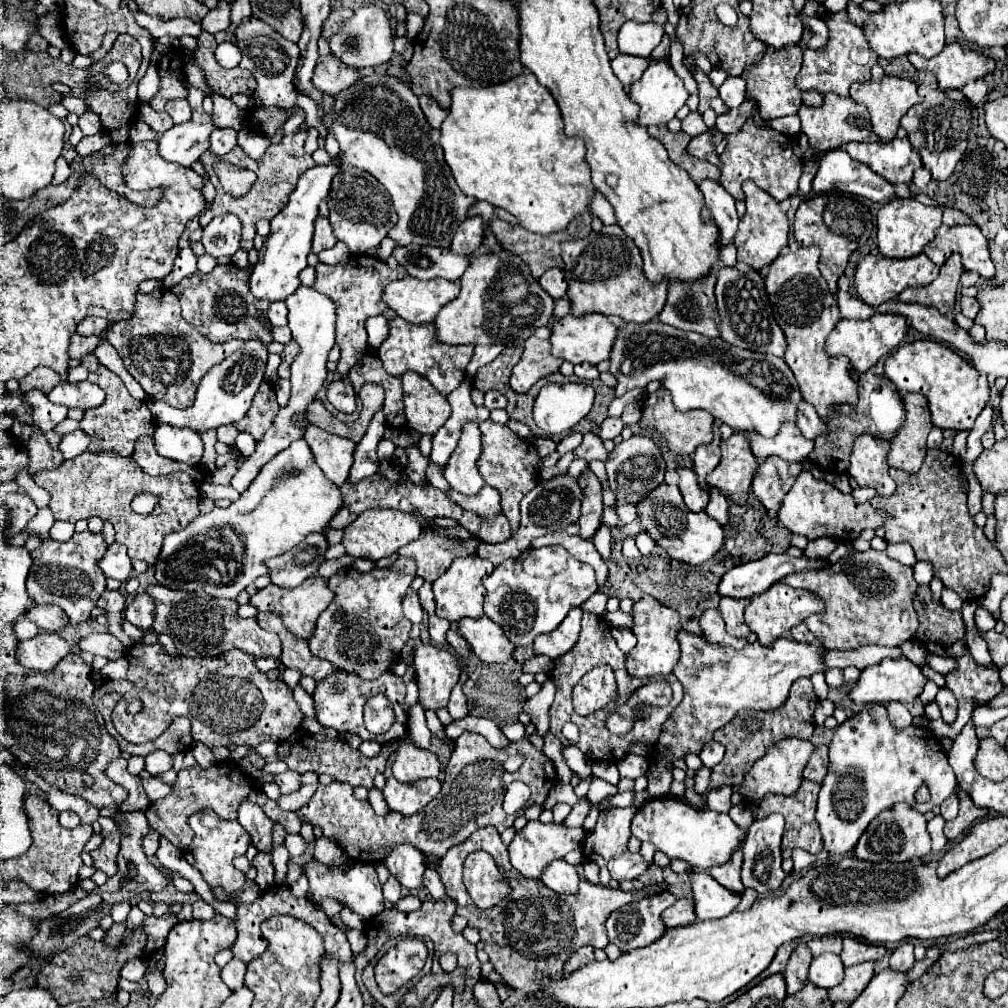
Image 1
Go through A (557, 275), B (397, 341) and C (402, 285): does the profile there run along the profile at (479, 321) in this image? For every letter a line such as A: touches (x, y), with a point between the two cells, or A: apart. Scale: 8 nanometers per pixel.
A: touches (544, 289)
B: touches (447, 343)
C: touches (448, 302)

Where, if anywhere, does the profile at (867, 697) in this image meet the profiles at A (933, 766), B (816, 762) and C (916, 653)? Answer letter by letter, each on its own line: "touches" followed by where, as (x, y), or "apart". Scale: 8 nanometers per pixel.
A: touches (873, 703)
B: apart
C: touches (912, 661)

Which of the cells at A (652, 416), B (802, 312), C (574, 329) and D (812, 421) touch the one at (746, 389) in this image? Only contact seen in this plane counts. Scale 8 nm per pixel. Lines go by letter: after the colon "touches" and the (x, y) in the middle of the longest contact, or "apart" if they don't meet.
A: touches (689, 409)
B: touches (793, 376)
C: touches (613, 343)
D: touches (796, 410)

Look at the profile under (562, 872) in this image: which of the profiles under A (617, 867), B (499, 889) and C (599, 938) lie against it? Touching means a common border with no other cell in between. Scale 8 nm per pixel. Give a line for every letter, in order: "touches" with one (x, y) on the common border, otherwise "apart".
A: apart
B: apart
C: touches (558, 892)

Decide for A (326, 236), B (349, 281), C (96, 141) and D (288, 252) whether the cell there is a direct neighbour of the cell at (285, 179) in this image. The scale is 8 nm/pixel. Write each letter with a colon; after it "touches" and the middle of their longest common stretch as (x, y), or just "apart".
A: apart
B: apart
C: apart
D: touches (292, 192)

